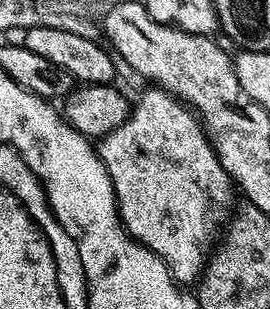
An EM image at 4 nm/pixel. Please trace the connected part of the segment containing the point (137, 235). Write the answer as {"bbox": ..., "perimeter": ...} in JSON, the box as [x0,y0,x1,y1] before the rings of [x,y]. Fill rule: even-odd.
{"bbox":[99,87,235,282],"perimeter":[[[149,87],[138,101],[132,102],[128,119],[115,127],[115,131],[100,138],[99,152],[113,184],[113,194],[117,197],[117,214],[121,217],[125,232],[140,245],[146,245],[152,253],[162,257],[174,281],[196,282],[207,260],[208,245],[217,233],[217,213],[213,205],[217,209],[225,209],[235,194],[235,186],[219,163],[201,118],[173,94],[164,89]]]}

